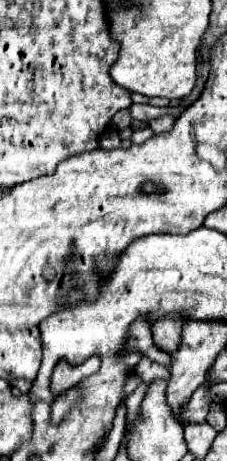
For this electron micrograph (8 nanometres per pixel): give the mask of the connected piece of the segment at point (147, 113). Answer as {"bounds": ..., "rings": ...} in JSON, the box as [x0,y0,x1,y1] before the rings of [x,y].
{"bounds":[131,104,183,120],"rings":[[[131,104],[131,116],[135,120],[151,120],[151,118],[159,118],[161,114],[173,114],[173,116],[179,116],[183,112],[183,108],[155,108],[155,106],[149,106],[149,104]]]}

